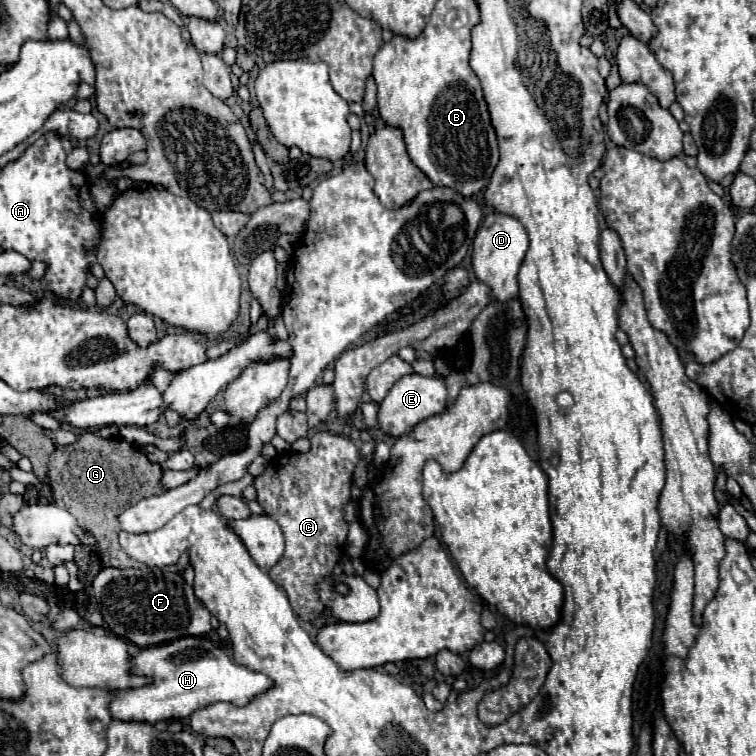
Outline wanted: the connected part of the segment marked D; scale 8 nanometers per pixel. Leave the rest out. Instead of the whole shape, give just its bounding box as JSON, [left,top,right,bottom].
[471,212,529,302]

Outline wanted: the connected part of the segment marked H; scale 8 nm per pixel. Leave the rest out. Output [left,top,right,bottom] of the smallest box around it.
[109,636,273,724]

